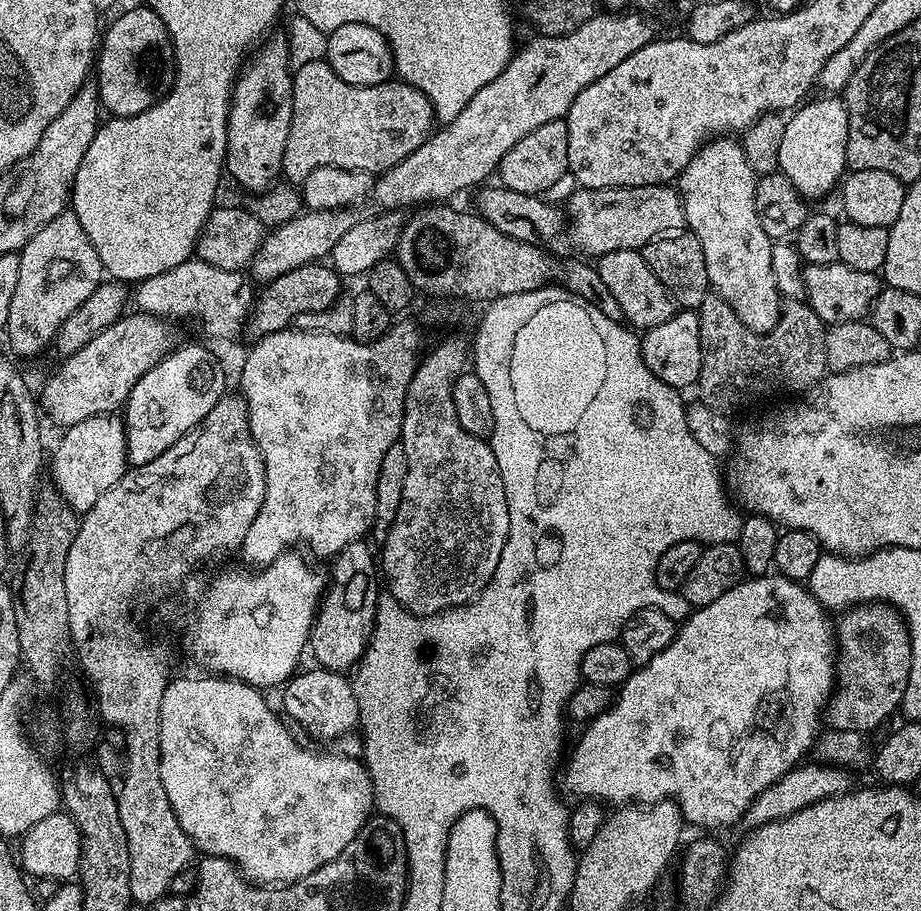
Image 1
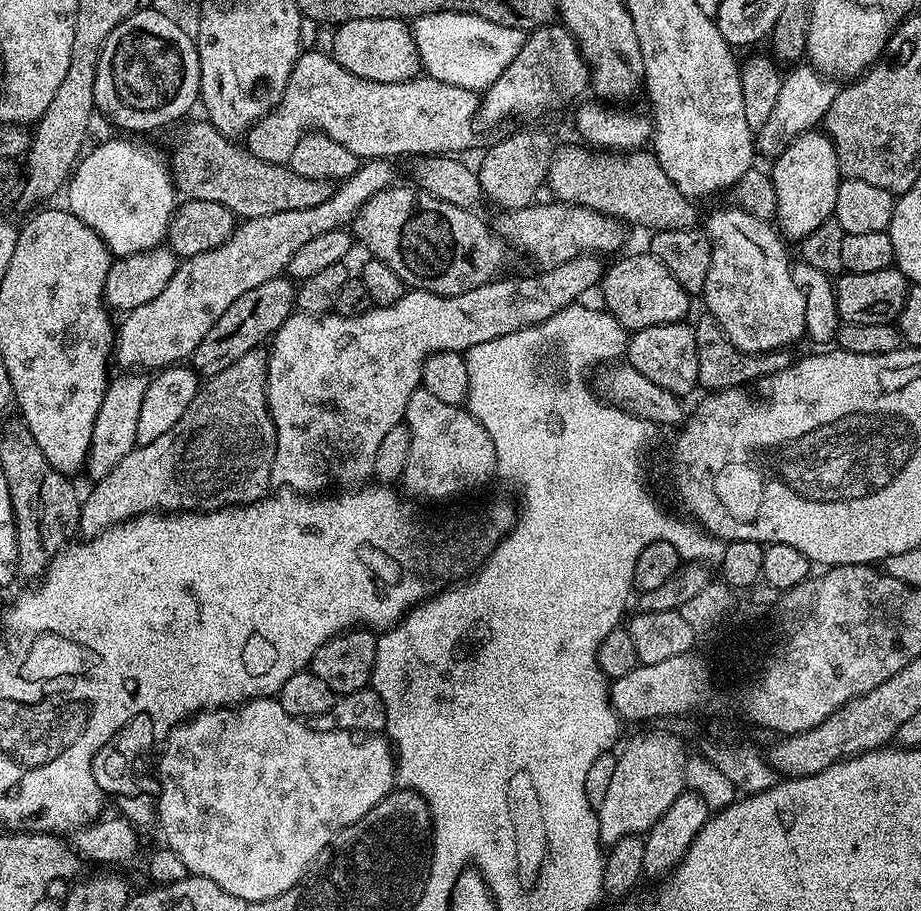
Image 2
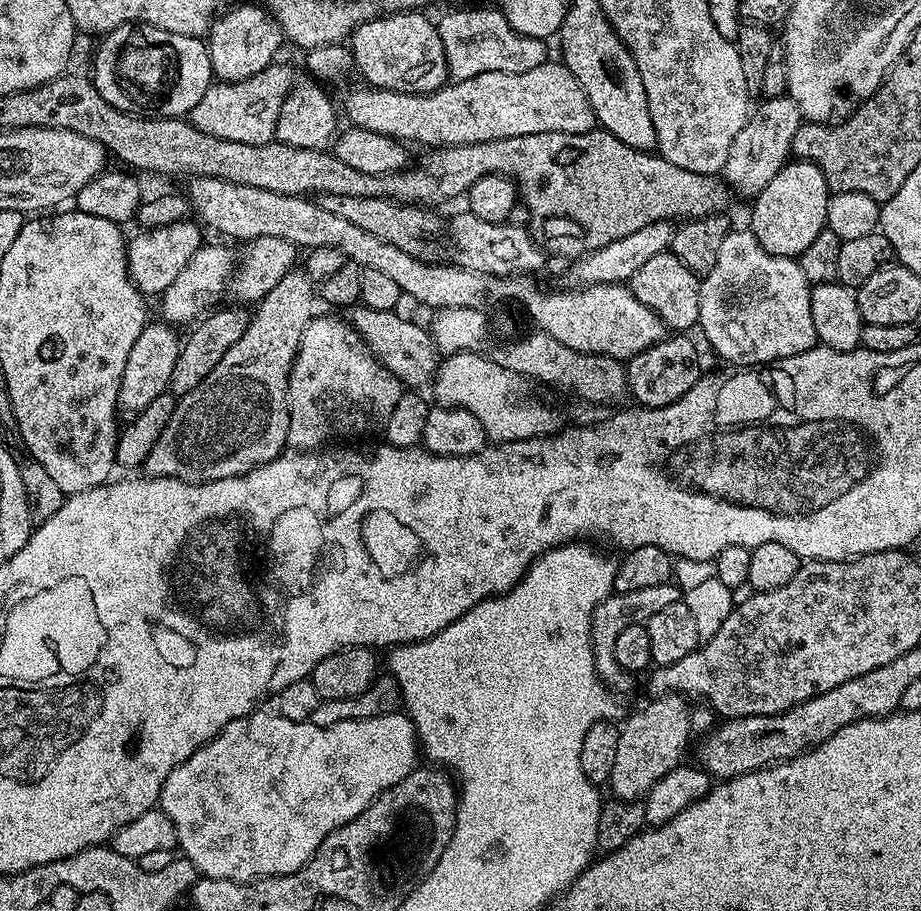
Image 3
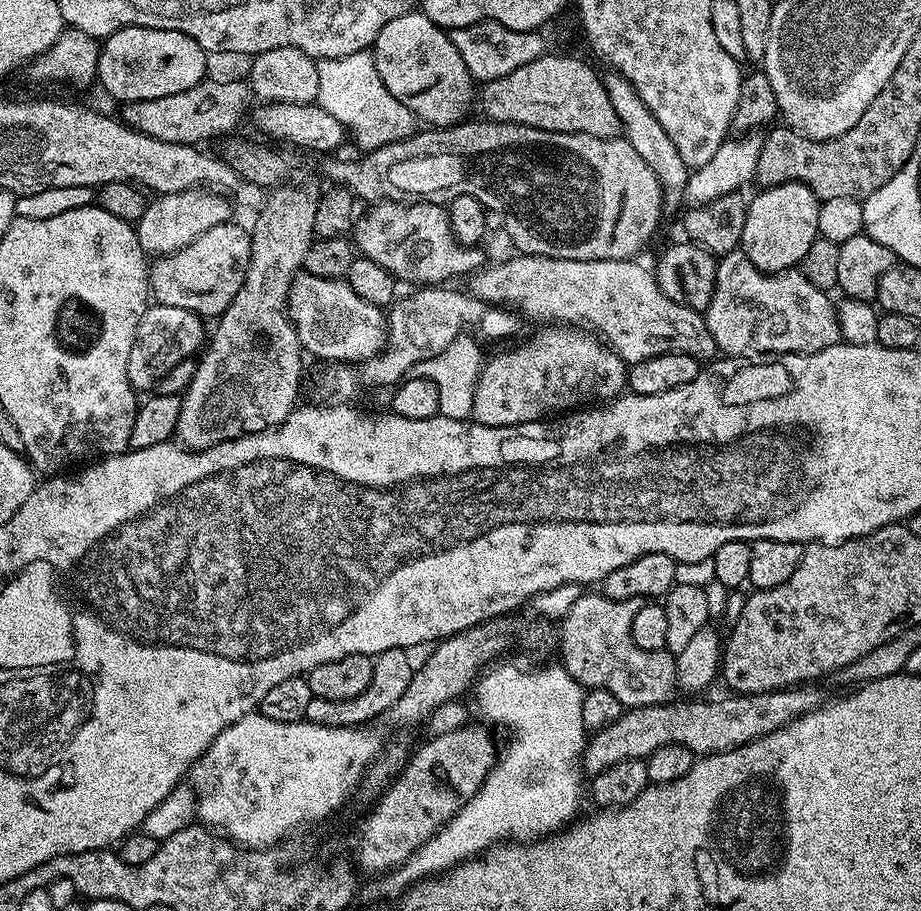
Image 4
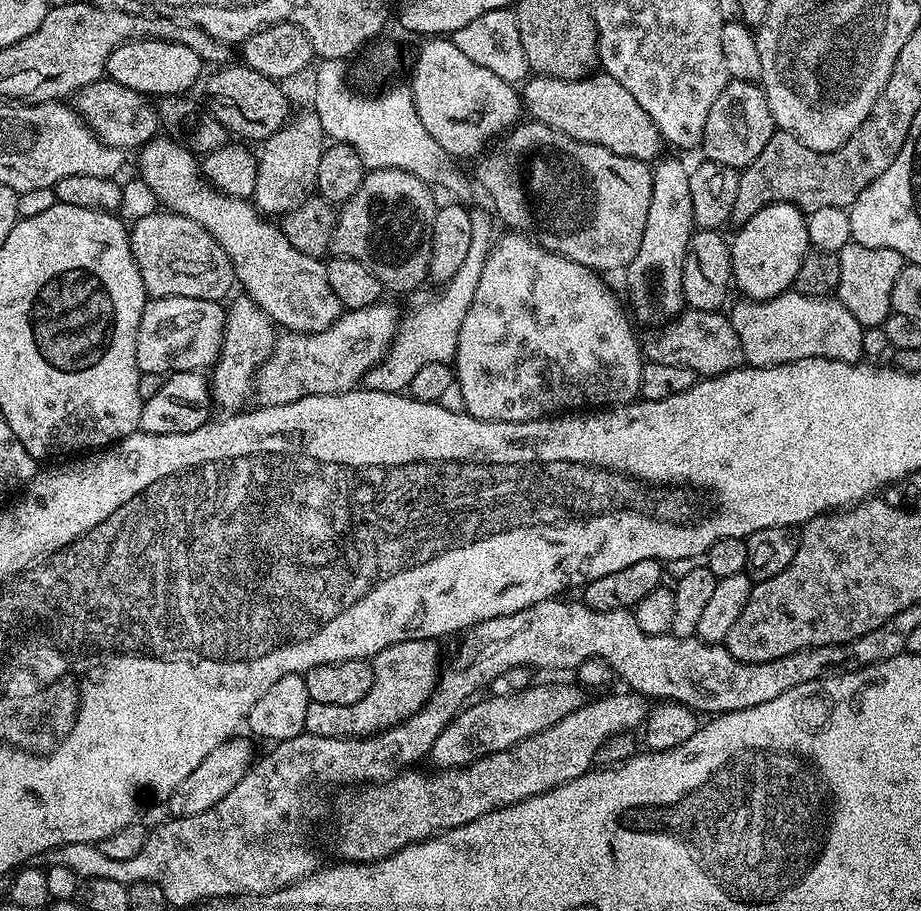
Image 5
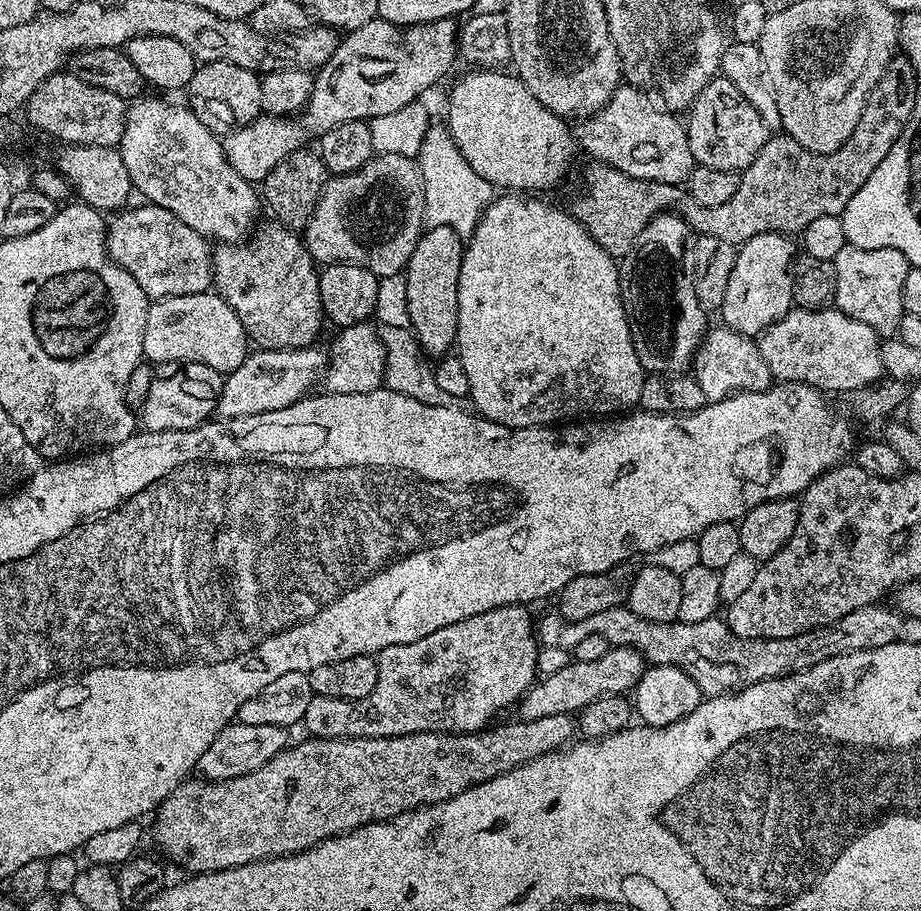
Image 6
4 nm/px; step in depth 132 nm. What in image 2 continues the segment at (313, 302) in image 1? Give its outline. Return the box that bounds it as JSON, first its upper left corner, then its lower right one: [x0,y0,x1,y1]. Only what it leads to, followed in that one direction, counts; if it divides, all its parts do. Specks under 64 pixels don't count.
[190,274,297,378]

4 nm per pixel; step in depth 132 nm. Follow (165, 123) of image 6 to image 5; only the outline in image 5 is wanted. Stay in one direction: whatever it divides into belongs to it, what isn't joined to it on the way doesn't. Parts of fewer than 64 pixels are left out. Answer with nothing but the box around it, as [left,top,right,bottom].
[138,138,342,332]

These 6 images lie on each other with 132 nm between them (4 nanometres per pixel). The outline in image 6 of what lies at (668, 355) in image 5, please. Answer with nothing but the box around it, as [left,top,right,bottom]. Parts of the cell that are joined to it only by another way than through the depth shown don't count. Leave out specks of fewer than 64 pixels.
[694,326,774,402]

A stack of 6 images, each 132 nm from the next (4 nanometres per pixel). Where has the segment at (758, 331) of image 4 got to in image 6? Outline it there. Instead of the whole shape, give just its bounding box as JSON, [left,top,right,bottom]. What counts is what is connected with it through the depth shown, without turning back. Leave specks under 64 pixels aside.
[758,307,884,394]

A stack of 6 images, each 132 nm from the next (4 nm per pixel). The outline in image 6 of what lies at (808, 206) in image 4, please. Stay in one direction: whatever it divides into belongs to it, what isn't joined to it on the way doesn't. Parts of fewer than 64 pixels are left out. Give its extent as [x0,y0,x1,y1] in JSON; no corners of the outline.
[718,232,794,338]

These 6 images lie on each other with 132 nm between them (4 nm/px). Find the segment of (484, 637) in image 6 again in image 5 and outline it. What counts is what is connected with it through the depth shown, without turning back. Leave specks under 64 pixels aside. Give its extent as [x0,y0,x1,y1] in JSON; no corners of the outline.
[304,640,441,738]

